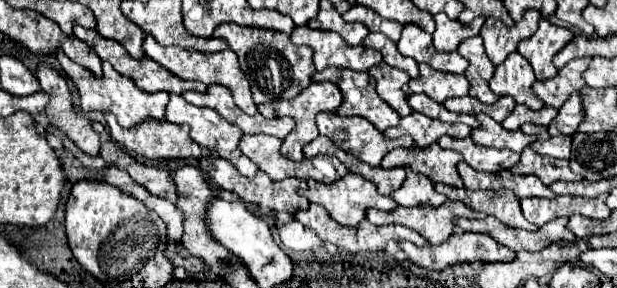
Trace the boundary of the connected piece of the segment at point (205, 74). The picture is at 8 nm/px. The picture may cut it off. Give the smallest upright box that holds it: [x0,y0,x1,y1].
[144,35,258,115]

